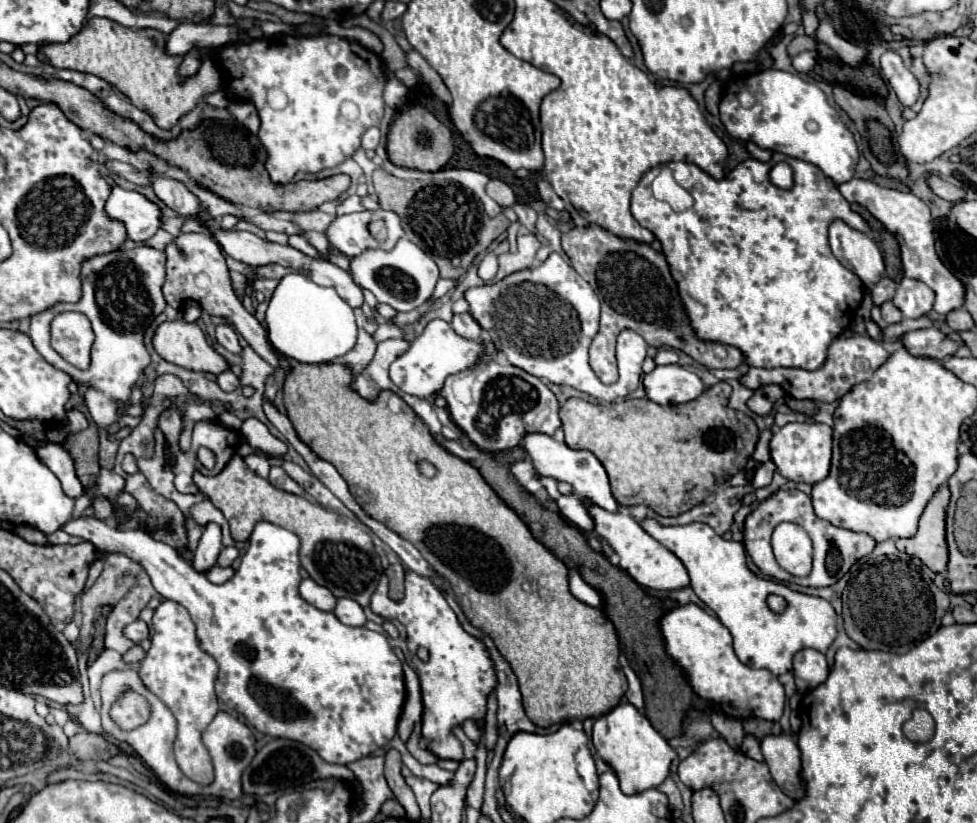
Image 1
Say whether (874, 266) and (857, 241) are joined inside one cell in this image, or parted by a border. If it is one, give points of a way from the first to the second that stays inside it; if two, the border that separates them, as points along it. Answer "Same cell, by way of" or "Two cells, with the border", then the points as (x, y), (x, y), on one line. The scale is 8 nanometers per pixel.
Same cell, by way of (865, 252)

